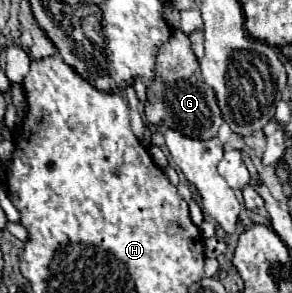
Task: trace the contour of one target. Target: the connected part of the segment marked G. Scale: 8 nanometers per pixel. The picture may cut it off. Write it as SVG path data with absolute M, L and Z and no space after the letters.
M172 30L170 40L166 40L162 48L158 48L154 84L148 86L146 96L146 118L150 124L158 126L162 120L166 120L166 124L176 128L178 132L200 140L208 140L218 134L222 112L218 108L214 90L202 80L198 58L192 50L188 34L184 34L182 30Z

